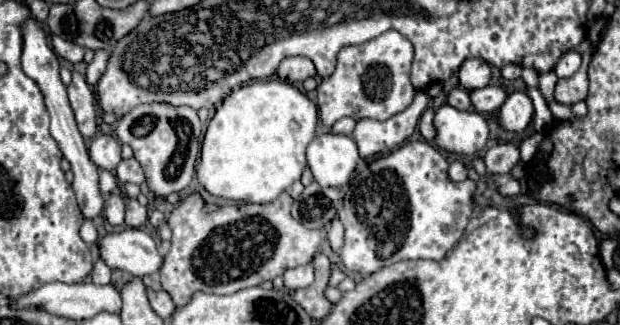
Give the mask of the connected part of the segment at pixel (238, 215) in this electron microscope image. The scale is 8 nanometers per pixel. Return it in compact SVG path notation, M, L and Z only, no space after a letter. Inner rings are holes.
M193 192L173 208L167 224L173 230L171 248L161 268L161 284L177 306L183 306L193 292L233 294L237 290L259 286L265 280L281 276L285 270L309 264L327 238L327 226L309 230L289 214L293 198L285 192L271 204L227 204L205 212L205 200Z

